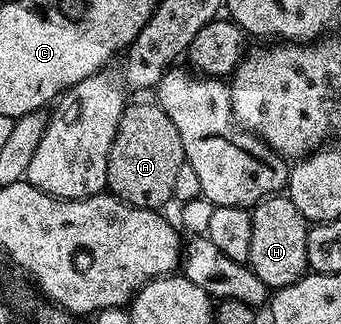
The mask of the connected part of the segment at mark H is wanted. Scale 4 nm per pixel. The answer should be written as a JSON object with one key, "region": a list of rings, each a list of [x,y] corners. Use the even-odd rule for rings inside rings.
{"region":[[[286,194],[270,195],[250,208],[253,234],[249,244],[247,263],[251,271],[265,281],[269,289],[293,285],[308,274],[307,232],[309,224]]]}

